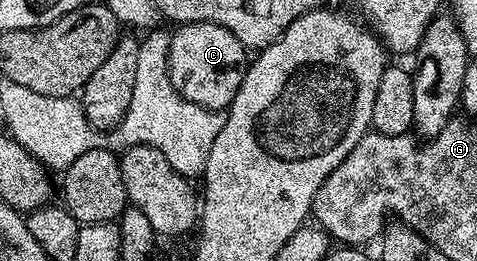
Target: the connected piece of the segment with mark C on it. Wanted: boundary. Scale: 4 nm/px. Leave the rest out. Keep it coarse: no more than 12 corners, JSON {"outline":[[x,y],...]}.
{"outline":[[218,22],[169,39],[181,97],[224,111],[243,84],[247,47]]}

